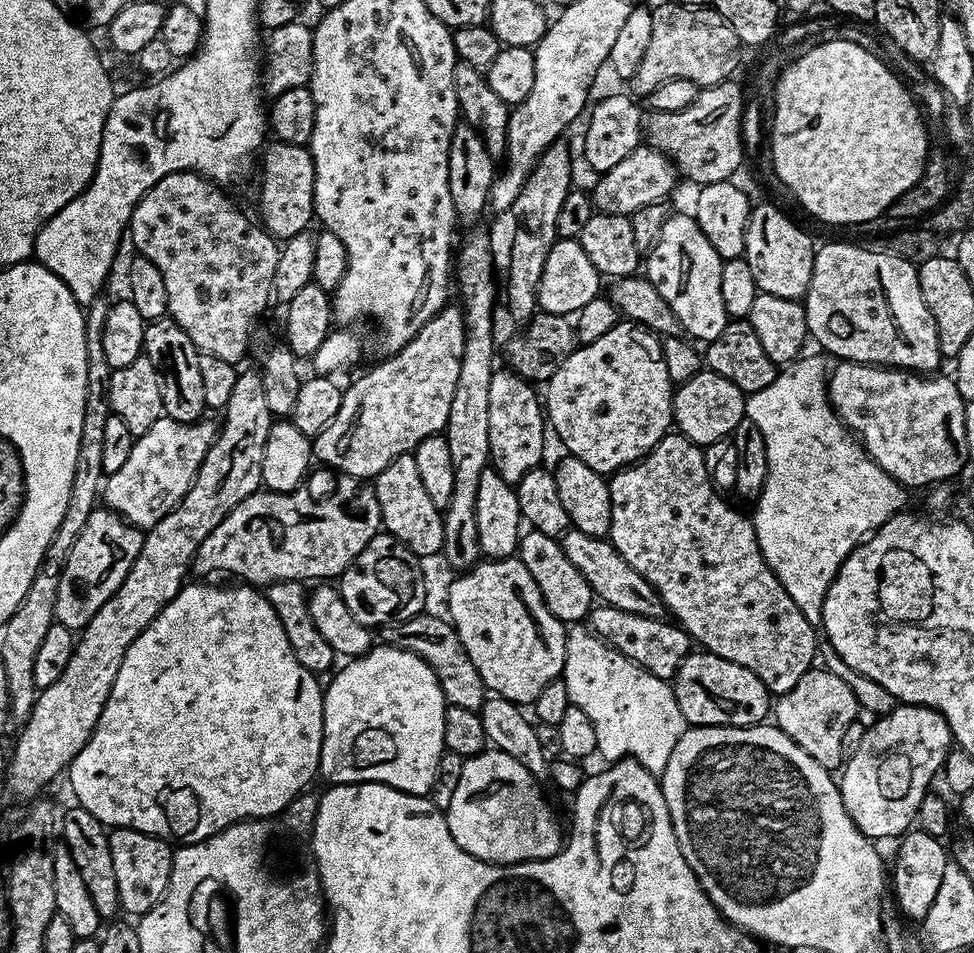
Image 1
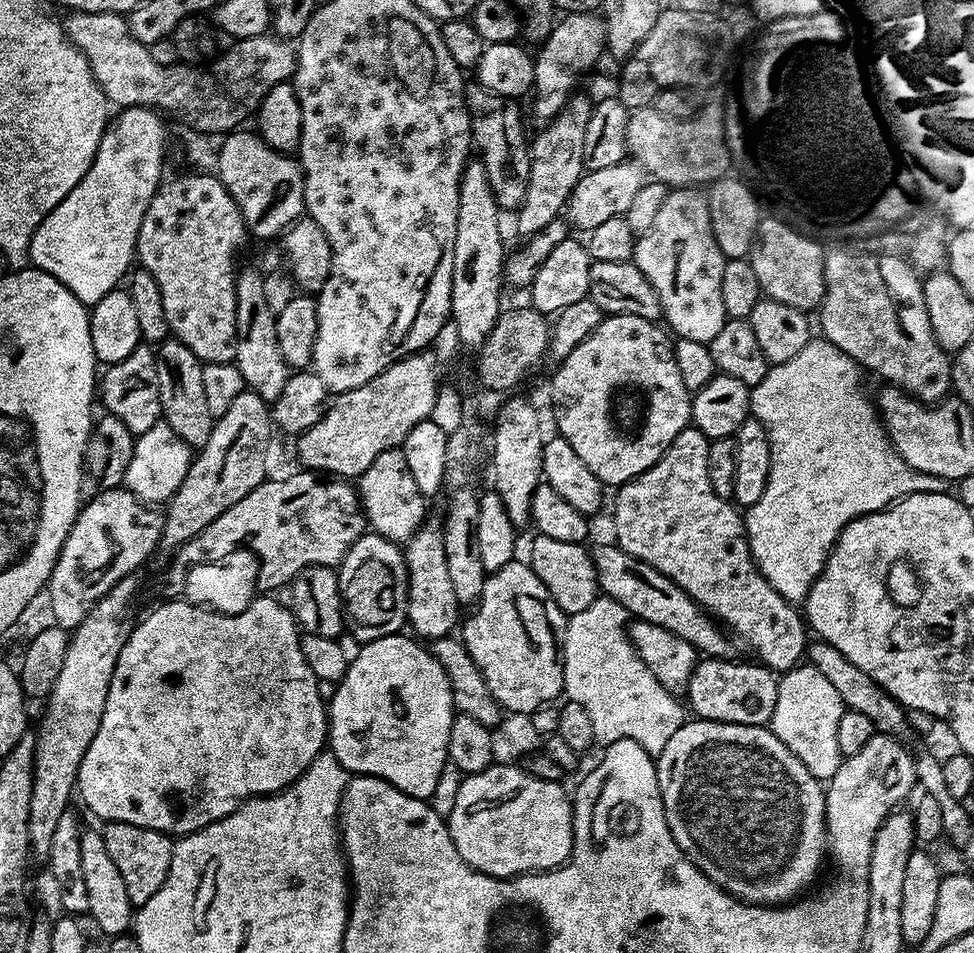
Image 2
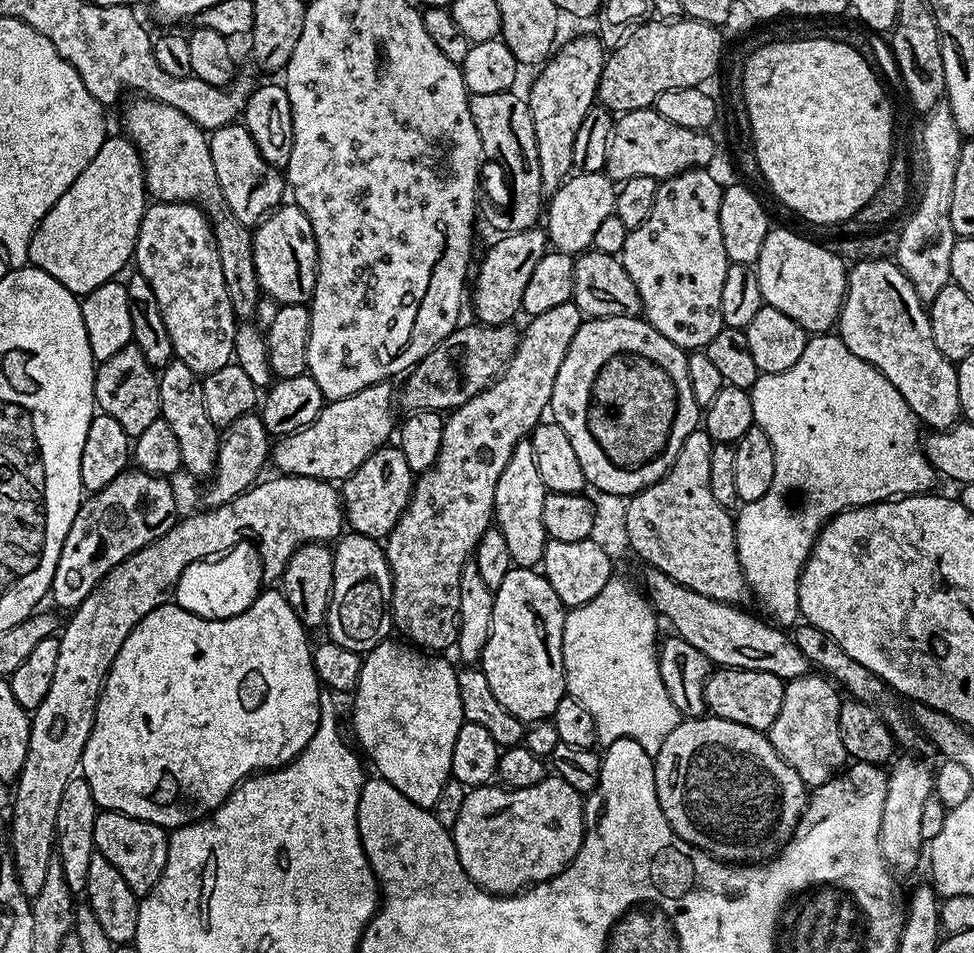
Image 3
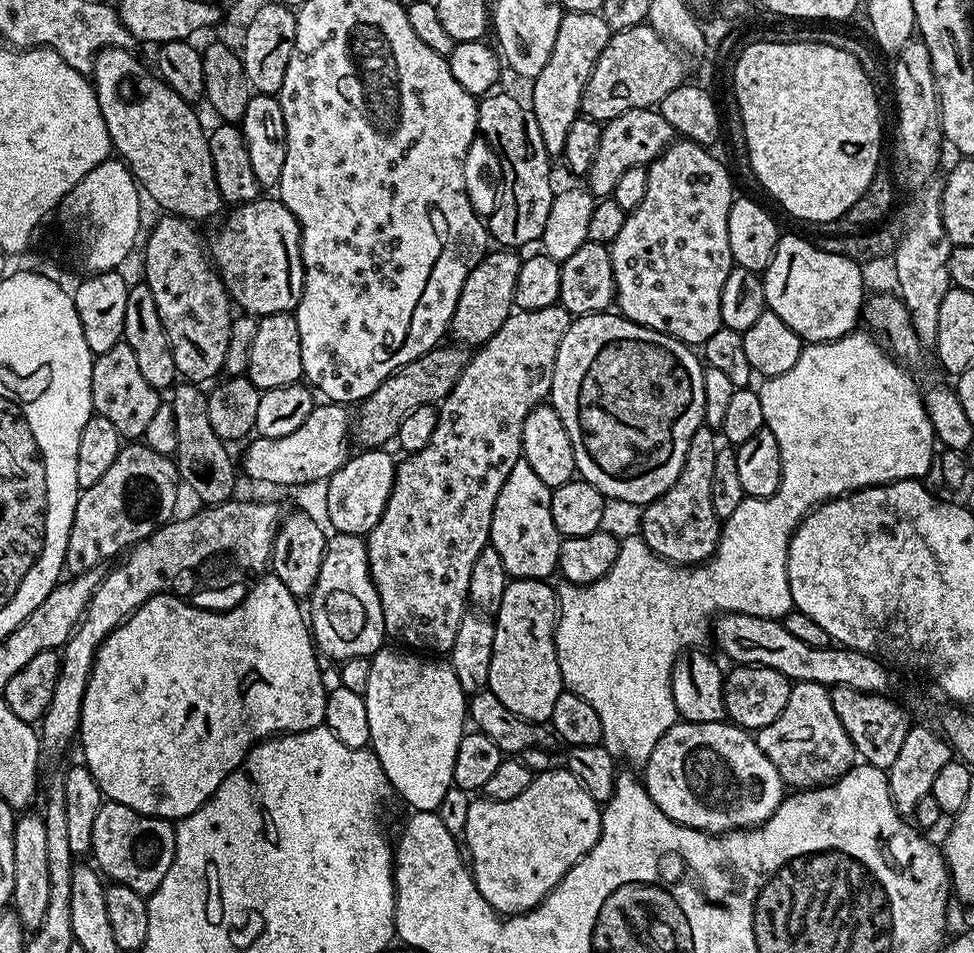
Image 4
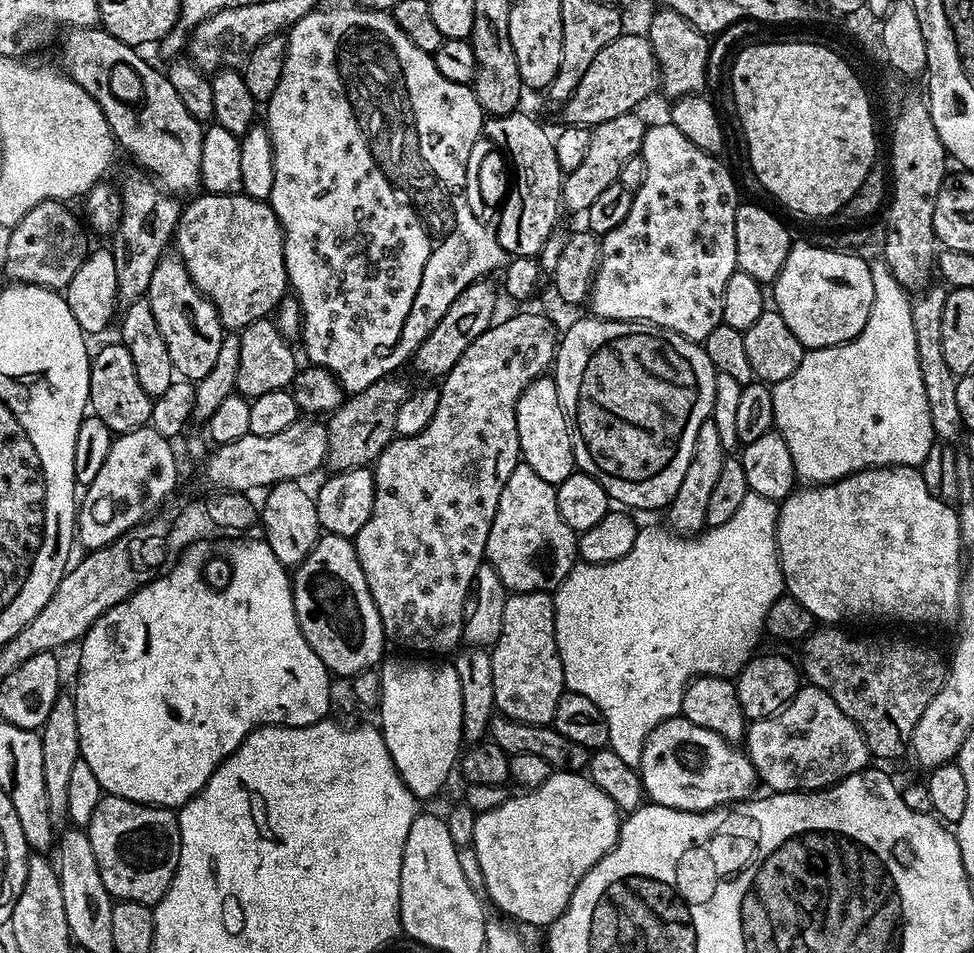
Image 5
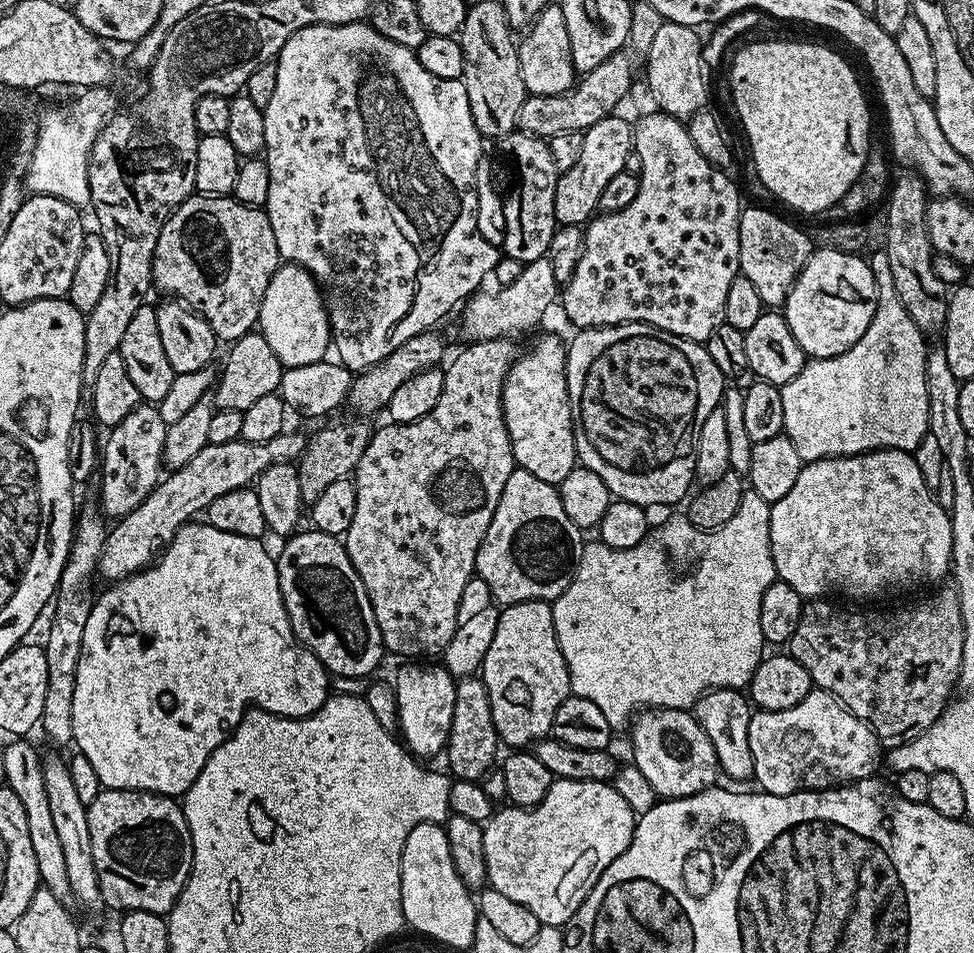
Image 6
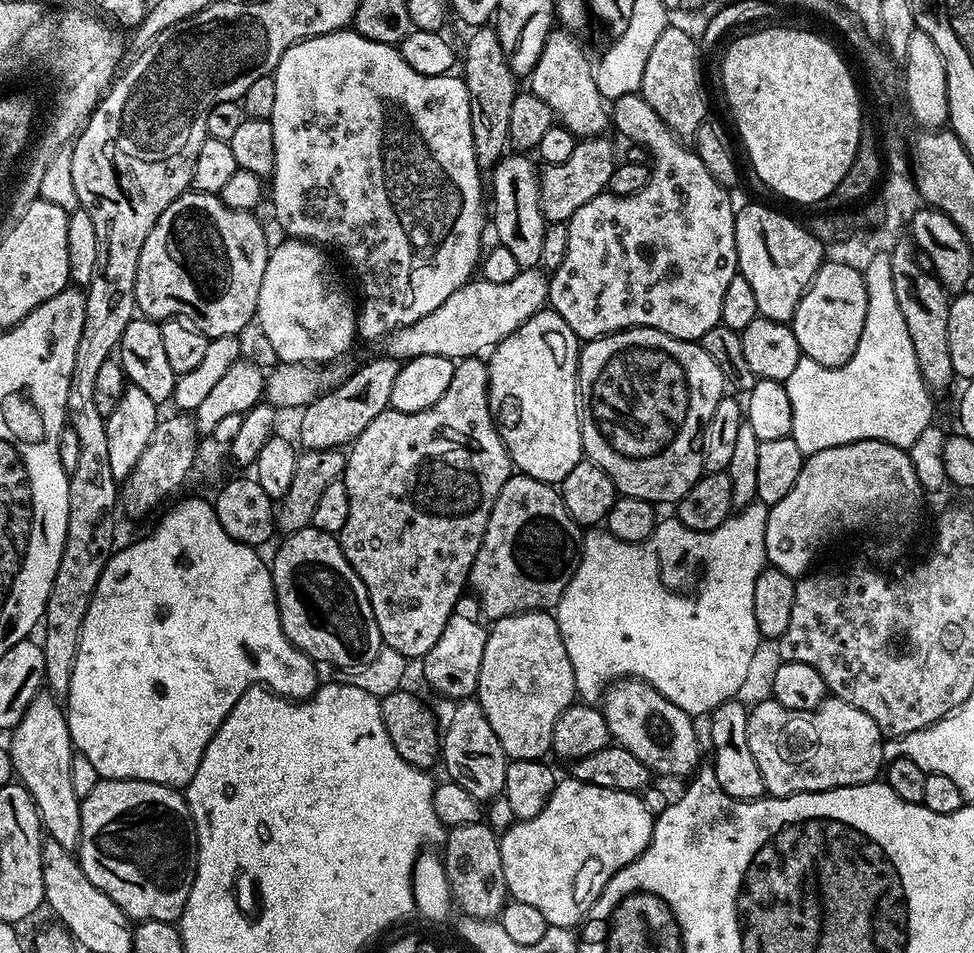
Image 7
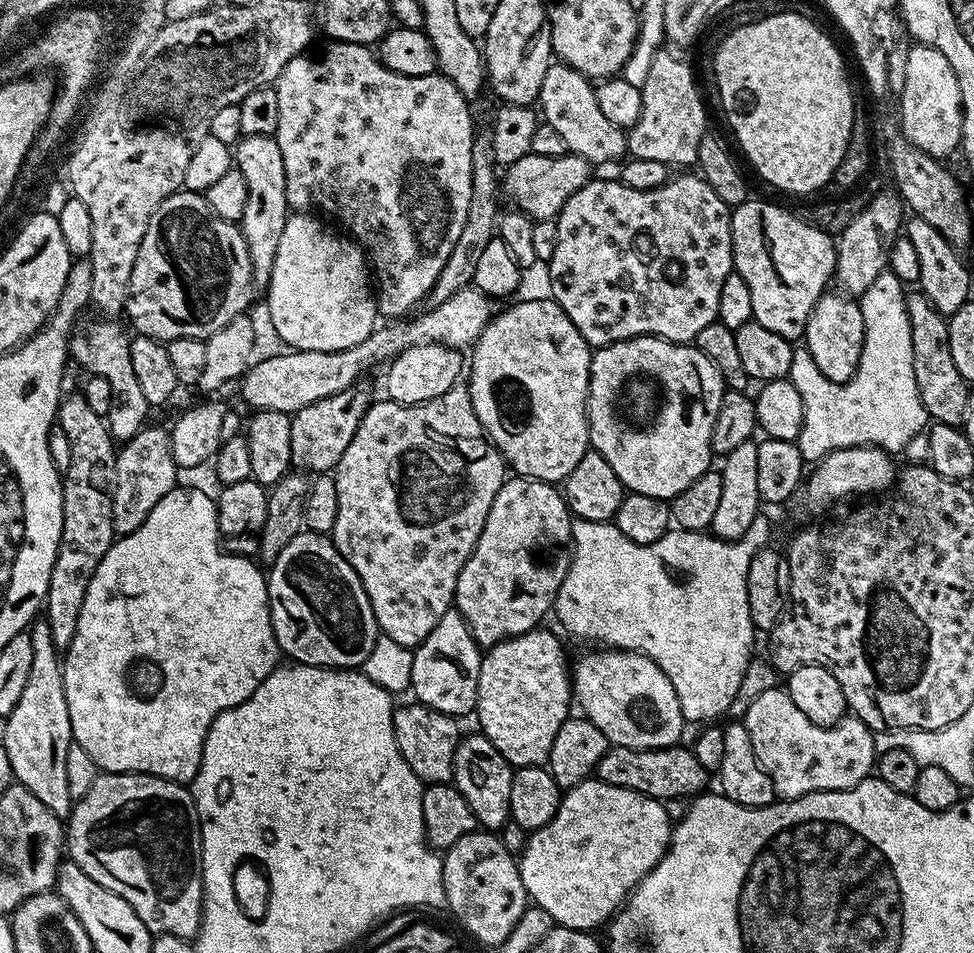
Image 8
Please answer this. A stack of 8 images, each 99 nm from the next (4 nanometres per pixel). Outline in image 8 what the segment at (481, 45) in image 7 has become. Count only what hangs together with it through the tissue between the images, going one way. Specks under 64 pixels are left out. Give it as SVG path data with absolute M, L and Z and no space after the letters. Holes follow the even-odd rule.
M477 135L472 142L472 193L470 194L470 210L466 210L466 226L462 226L462 234L458 234L458 242L454 242L454 250L450 250L450 258L446 258L446 266L442 266L442 274L438 274L438 282L434 282L434 286L428 291L426 304L429 309L442 306L446 298L458 294L458 290L472 284L480 255L485 246L497 235L498 172L496 176L496 171L498 171L498 165L492 153L491 139L487 135Z

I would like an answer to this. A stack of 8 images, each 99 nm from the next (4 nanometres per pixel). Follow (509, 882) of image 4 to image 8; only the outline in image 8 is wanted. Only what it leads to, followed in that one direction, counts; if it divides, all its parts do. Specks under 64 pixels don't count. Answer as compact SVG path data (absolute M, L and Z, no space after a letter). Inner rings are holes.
M595 778L583 780L561 795L552 821L525 839L524 848L518 854L522 886L526 886L529 901L546 910L559 927L596 930L600 923L601 927L616 915L636 883L663 858L672 843L673 827L663 803L653 796Z

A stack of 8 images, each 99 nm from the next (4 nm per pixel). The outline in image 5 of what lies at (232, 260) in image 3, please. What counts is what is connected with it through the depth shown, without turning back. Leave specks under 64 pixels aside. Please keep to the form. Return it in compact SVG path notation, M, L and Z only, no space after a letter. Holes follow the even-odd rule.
M103 27L74 28L63 33L64 64L67 75L72 77L102 110L117 145L132 155L137 169L143 170L163 191L177 197L188 198L201 191L202 138L204 128L201 121L192 117L190 110L182 106L178 90L170 86L167 75L139 56L133 45L114 38Z

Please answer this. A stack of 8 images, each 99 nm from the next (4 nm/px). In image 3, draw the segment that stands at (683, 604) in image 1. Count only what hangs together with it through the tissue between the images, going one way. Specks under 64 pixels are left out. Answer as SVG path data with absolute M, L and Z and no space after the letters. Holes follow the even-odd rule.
M697 426L693 432L686 434L686 442L682 442L682 450L678 450L678 458L674 458L674 462L670 466L670 470L658 482L654 482L650 486L643 488L641 492L636 493L627 501L628 509L624 512L624 532L628 535L628 544L641 556L647 567L657 568L662 574L666 574L674 582L678 582L682 586L686 586L690 590L694 590L698 594L706 594L706 598L714 598L723 604L743 605L744 599L749 599L750 589L748 583L744 580L744 571L740 565L740 555L736 549L736 525L734 516L729 509L723 508L718 502L714 502L714 493L710 491L710 454L714 441L710 438L710 434L703 426Z

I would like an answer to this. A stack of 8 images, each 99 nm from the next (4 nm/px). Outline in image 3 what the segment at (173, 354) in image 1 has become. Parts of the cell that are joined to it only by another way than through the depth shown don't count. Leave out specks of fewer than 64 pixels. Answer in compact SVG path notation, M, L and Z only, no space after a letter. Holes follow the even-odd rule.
M172 359L168 365L159 369L160 378L160 415L174 430L178 438L178 454L183 471L192 476L211 477L216 470L218 450L220 449L221 429L210 422L206 414L206 405L202 398L201 373L190 370L186 362Z

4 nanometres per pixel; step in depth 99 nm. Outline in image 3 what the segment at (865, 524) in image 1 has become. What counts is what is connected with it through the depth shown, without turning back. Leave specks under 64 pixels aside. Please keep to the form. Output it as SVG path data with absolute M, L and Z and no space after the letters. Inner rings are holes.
M828 338L809 339L806 350L802 350L802 358L798 358L798 362L794 362L794 366L790 366L790 370L782 370L778 374L765 372L757 376L754 386L750 389L754 418L756 419L755 427L766 430L766 438L770 438L770 446L774 446L774 482L770 482L770 490L766 490L762 500L745 504L735 513L736 549L740 555L744 580L748 583L751 595L757 596L764 603L765 610L773 616L769 617L780 626L792 626L801 619L800 603L798 602L800 575L804 569L804 563L808 560L808 555L812 553L812 548L816 545L817 534L823 530L829 520L834 519L838 513L845 512L847 508L861 508L867 504L879 504L881 500L931 493L935 489L932 487L935 486L936 480L938 481L936 469L924 455L922 425L890 379L886 378L886 375L882 374L870 362L863 361L862 358L852 354L838 338L824 339Z

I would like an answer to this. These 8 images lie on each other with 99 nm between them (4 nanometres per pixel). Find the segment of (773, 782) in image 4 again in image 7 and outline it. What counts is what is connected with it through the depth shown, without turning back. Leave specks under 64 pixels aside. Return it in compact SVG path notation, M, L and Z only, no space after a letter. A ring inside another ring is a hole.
M618 680L615 684L609 684L607 692L602 697L602 711L606 718L608 735L619 747L630 750L638 762L646 765L649 773L660 776L685 776L691 777L699 769L702 763L700 757L700 740L696 737L696 728L693 717L682 711L674 702L670 702L654 686L650 686L645 680Z

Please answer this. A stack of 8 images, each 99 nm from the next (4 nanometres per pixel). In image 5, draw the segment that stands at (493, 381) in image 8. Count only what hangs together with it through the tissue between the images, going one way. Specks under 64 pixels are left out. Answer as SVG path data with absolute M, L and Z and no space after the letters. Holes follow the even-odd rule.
M542 375L533 384L526 386L526 390L518 398L516 421L523 463L528 464L530 470L538 474L538 478L554 486L570 478L576 463L572 453L572 433L568 426L568 417L562 410L562 402L558 402L556 381L551 375Z

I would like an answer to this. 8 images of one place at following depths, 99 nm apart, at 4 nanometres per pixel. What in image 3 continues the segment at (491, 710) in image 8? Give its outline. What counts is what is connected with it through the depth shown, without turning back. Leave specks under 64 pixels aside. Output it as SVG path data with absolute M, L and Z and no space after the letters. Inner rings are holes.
M513 566L506 574L506 578L502 578L502 586L494 590L490 638L486 642L486 650L482 650L478 667L484 673L494 698L498 698L498 702L502 702L502 706L506 706L506 710L510 710L514 718L525 722L547 720L554 714L554 710L558 710L558 702L562 702L566 694L562 662L562 630L565 615L565 606L558 598L558 594L554 594L554 586L550 586L543 571L536 568Z

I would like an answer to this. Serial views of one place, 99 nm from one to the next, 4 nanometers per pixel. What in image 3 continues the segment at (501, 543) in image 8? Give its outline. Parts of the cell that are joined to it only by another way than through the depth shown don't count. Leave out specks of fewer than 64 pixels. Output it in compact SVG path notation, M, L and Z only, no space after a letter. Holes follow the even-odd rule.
M522 439L514 454L510 454L510 462L506 462L506 470L502 470L502 478L498 478L498 486L494 490L494 524L506 538L513 565L536 568L543 561L544 547L549 541L542 526L542 502L545 495L542 474L538 474L538 462L534 462L531 439Z

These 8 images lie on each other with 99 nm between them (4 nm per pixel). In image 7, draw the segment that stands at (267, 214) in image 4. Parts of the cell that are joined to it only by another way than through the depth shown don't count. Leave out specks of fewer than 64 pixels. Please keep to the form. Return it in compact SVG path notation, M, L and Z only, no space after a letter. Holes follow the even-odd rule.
M189 190L170 202L162 210L162 218L154 222L150 238L142 242L142 254L138 254L138 278L136 279L136 306L141 317L163 322L177 318L192 325L203 336L239 337L240 331L253 323L258 306L258 290L262 290L262 274L266 274L266 262L270 243L264 237L259 215L242 210L230 210L219 195Z

